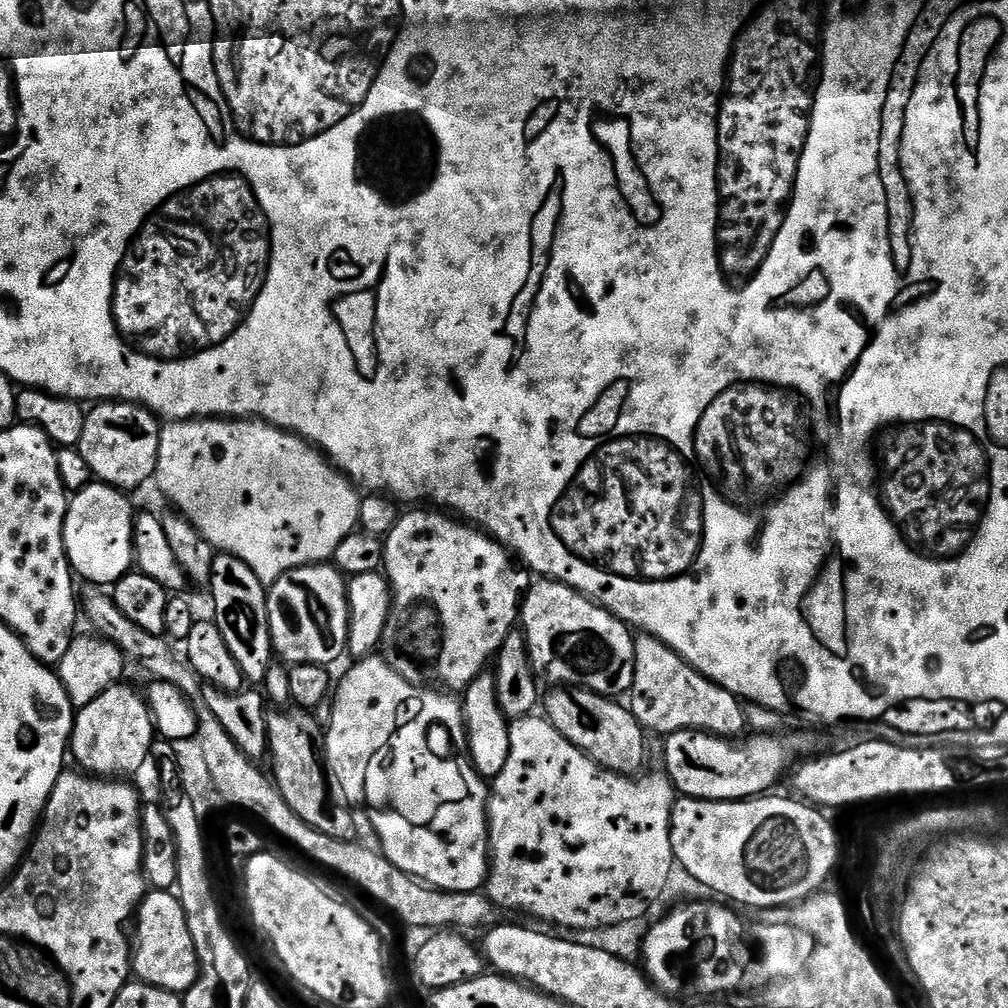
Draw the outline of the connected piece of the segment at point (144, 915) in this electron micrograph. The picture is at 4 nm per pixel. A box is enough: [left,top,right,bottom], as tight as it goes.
[132,890,200,994]

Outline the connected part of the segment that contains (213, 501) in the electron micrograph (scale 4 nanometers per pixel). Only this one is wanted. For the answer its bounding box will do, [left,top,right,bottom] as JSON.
[154,418,361,586]

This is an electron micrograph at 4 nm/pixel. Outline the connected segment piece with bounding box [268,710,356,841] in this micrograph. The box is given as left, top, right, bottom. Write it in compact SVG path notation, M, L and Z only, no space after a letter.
M292 710L289 716L283 716L280 712L283 711L273 711L268 718L268 756L276 788L302 822L330 838L351 841L356 832L355 818L348 812L328 812L330 776L322 759L322 727L315 715Z

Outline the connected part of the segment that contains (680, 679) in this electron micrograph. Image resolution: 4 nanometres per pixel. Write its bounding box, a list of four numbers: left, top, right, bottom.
[630,634,745,738]

